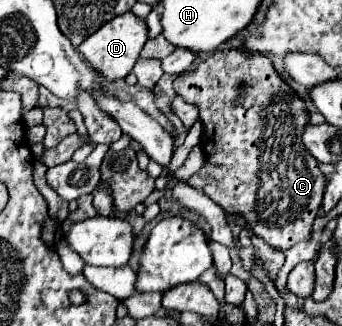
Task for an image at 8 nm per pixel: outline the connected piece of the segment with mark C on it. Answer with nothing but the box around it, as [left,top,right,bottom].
[173,49,325,251]

